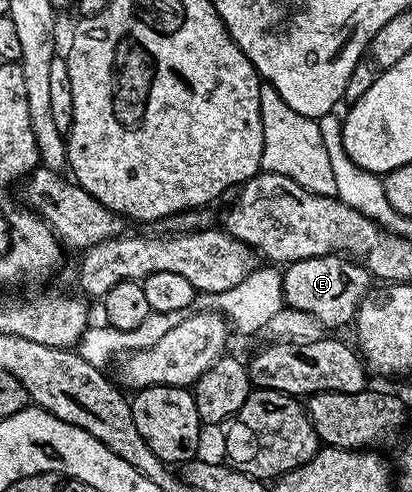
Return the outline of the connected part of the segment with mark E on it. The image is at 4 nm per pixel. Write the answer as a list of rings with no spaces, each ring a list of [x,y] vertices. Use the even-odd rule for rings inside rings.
[[[339,254],[299,260],[287,265],[282,275],[285,305],[310,314],[325,329],[340,328],[343,324],[351,325],[360,304],[374,284],[374,277],[367,268]]]

